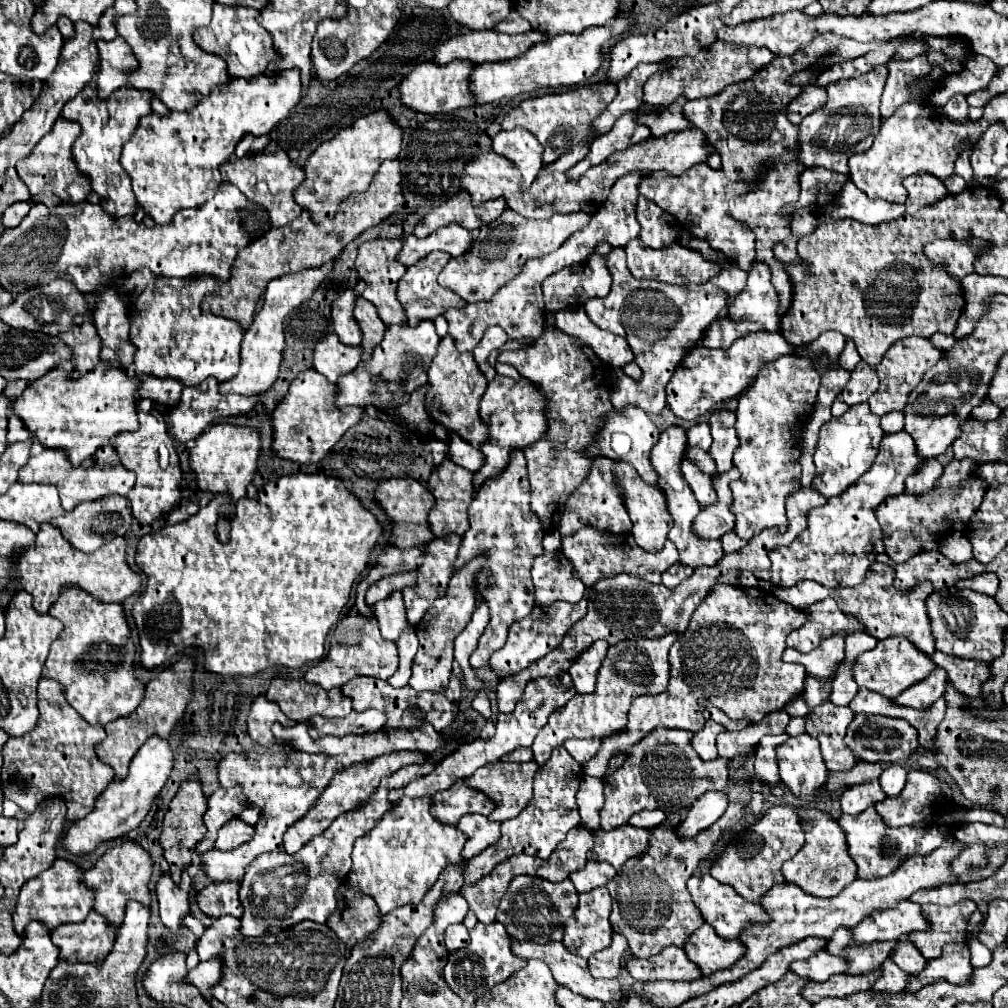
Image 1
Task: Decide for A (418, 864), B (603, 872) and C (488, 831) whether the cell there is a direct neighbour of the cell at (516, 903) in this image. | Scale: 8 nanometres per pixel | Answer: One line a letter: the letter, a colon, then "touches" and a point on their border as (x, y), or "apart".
A: apart
B: touches (573, 885)
C: apart

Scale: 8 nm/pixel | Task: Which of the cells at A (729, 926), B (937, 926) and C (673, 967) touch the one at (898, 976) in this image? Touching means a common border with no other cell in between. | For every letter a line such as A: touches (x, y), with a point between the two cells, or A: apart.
A: apart
B: apart
C: apart

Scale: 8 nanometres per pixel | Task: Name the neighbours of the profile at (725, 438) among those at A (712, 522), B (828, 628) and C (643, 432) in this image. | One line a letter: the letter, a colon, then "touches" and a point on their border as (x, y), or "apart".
A: touches (724, 471)
B: apart
C: apart

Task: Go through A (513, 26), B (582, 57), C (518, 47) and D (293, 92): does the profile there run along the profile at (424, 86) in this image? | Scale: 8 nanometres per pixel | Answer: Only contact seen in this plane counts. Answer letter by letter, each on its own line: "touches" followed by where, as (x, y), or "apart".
A: apart
B: touches (468, 87)
C: touches (452, 60)
D: apart

